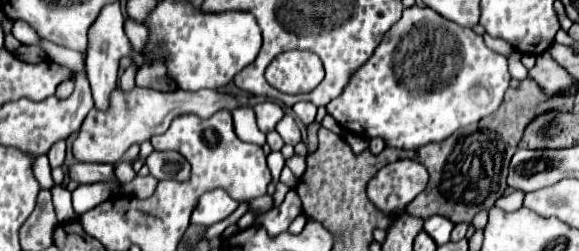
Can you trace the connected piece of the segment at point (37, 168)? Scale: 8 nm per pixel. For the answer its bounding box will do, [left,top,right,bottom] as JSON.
[32,155,54,189]

